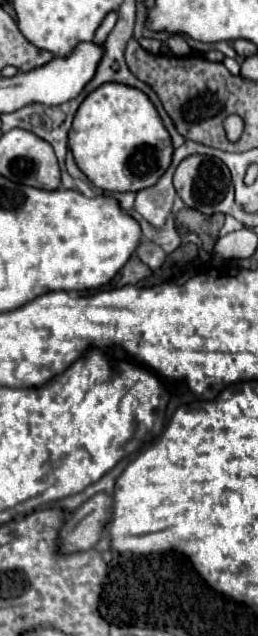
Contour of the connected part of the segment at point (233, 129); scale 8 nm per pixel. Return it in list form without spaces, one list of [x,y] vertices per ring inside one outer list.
[[[230,115],[226,121],[224,121],[224,129],[226,129],[226,135],[230,141],[238,141],[238,137],[242,135],[242,119],[238,115]]]

